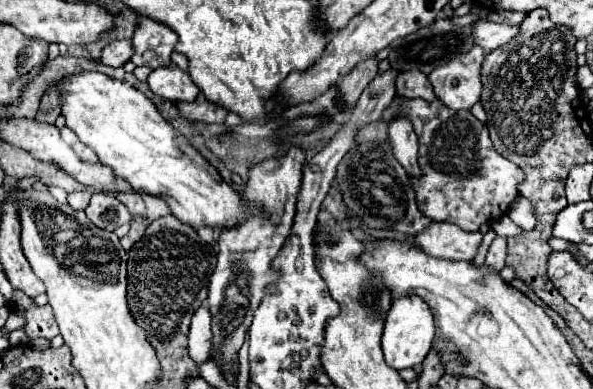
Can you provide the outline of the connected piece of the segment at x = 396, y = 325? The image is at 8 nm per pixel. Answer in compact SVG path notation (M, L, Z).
M411 295L411 297L393 299L385 319L385 329L383 329L383 353L389 367L405 369L405 367L419 365L429 353L433 337L435 337L433 315L429 311L429 305L421 297Z

